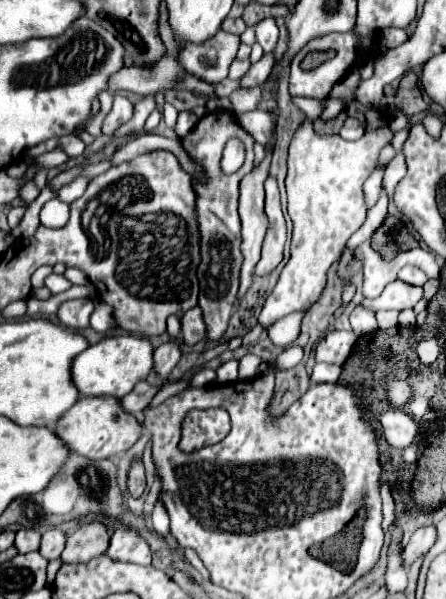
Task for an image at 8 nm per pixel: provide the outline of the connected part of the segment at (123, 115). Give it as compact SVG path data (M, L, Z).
M116 94L114 96L114 106L112 110L108 112L108 116L104 118L104 124L102 124L102 134L114 134L124 122L128 122L134 114L134 104L122 96L122 94Z

